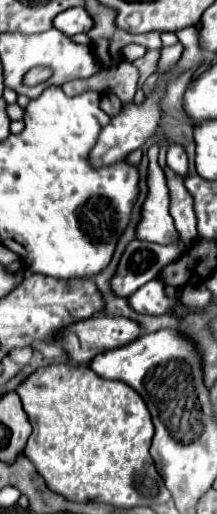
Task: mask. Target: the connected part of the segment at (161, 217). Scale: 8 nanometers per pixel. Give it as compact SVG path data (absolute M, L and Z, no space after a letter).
M151 146L147 152L149 158L146 185L148 195L142 203L140 223L136 225L136 237L150 243L176 243L178 231L168 213L170 191L166 187L166 177L162 167L158 165L159 146Z

